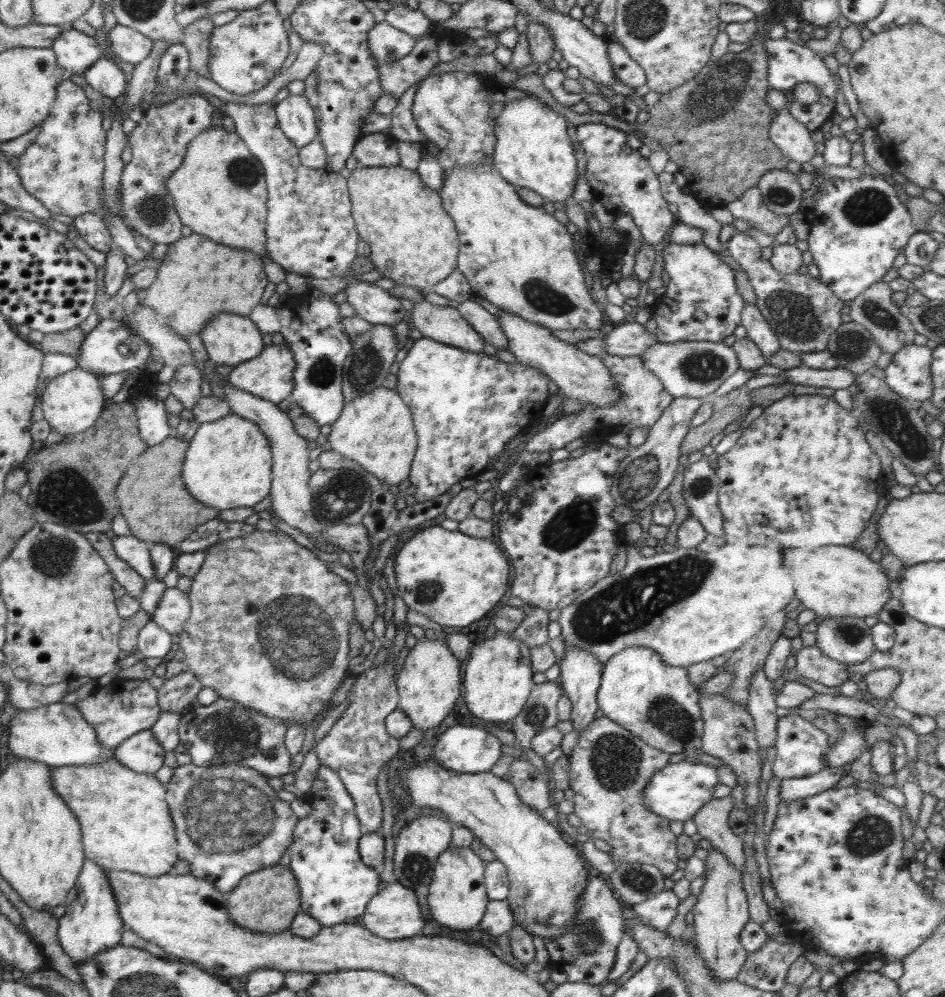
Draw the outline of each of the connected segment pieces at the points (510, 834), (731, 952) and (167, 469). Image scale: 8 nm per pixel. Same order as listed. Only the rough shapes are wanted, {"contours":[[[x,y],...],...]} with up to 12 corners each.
{"contours":[[[429,758],[412,804],[468,828],[507,868],[515,923],[557,939],[591,878],[510,782]],[[712,849],[693,906],[708,972],[736,979],[749,904],[739,870]],[[171,435],[115,490],[132,536],[176,548],[217,518],[182,479],[189,441]]]}

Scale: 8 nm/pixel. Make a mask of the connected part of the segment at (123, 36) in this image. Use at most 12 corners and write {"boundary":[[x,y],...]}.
{"boundary":[[117,24],[108,32],[112,50],[123,62],[140,64],[153,41]]}

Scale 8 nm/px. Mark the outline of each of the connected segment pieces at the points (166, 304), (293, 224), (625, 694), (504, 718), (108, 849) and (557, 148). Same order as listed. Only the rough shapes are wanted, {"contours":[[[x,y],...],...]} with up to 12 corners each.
{"contours":[[[195,233],[139,295],[186,340],[249,316],[269,283],[256,253]],[[272,103],[218,108],[265,170],[286,273],[355,278],[347,179],[300,164]],[[651,648],[604,664],[597,706],[652,748],[700,752],[687,669]],[[510,632],[474,643],[464,698],[472,717],[514,720],[535,686],[531,652]],[[116,760],[51,767],[85,858],[151,877],[178,862],[167,790]],[[536,96],[505,101],[493,167],[566,202],[570,123]]]}

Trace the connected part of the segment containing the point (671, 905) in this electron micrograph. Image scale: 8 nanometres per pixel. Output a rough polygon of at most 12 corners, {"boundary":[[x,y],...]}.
{"boundary":[[672,890],[633,905],[645,925],[666,931],[681,900]]}

